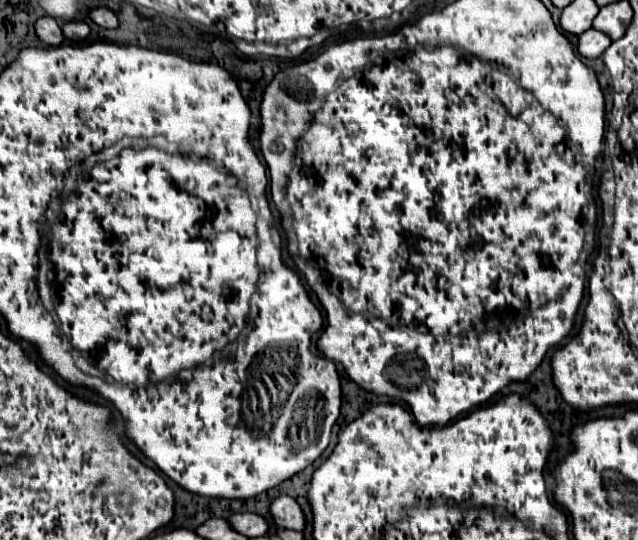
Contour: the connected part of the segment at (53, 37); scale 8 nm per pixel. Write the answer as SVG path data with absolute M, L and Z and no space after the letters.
M50 16L38 18L36 24L34 24L34 28L36 28L36 36L38 36L44 44L48 44L48 46L58 46L58 44L62 44L62 40L64 40L60 24L58 24L54 18L50 18Z

